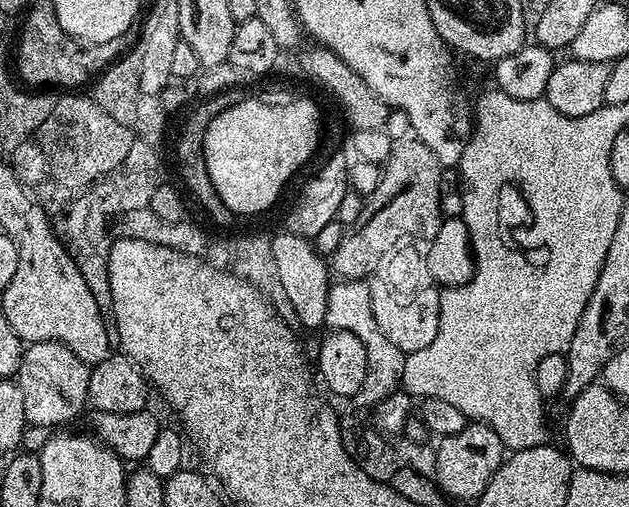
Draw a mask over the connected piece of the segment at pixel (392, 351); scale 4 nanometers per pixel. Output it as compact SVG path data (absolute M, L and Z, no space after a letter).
M338 280L329 288L328 302L326 303L326 328L351 331L359 337L367 354L367 371L361 389L353 398L353 403L359 407L374 408L381 401L398 390L405 362L405 354L381 331L373 314L373 303L368 280Z

